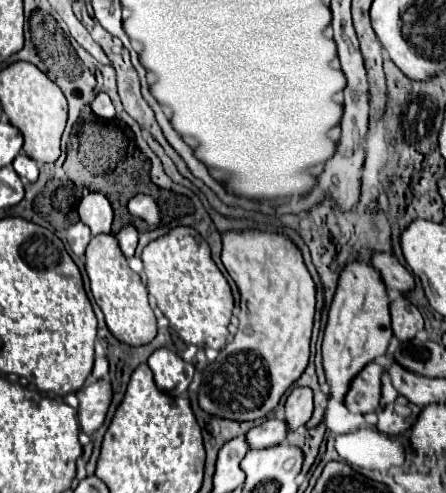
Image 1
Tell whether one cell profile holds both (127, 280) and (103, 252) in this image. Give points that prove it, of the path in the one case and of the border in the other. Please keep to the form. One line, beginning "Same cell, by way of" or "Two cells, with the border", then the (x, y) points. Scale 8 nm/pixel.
Same cell, by way of (117, 283)

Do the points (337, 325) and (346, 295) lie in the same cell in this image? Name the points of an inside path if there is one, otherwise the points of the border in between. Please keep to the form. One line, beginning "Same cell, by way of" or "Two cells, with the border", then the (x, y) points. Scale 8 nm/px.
Same cell, by way of (338, 327), (348, 307)

